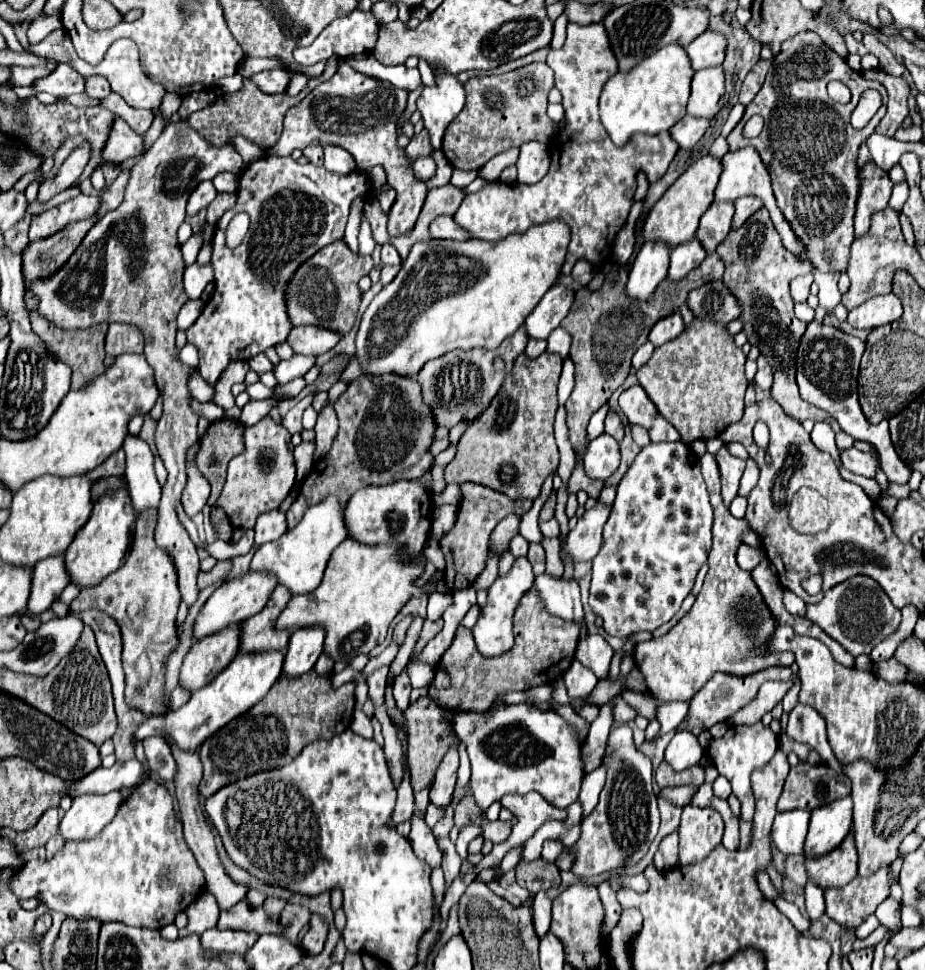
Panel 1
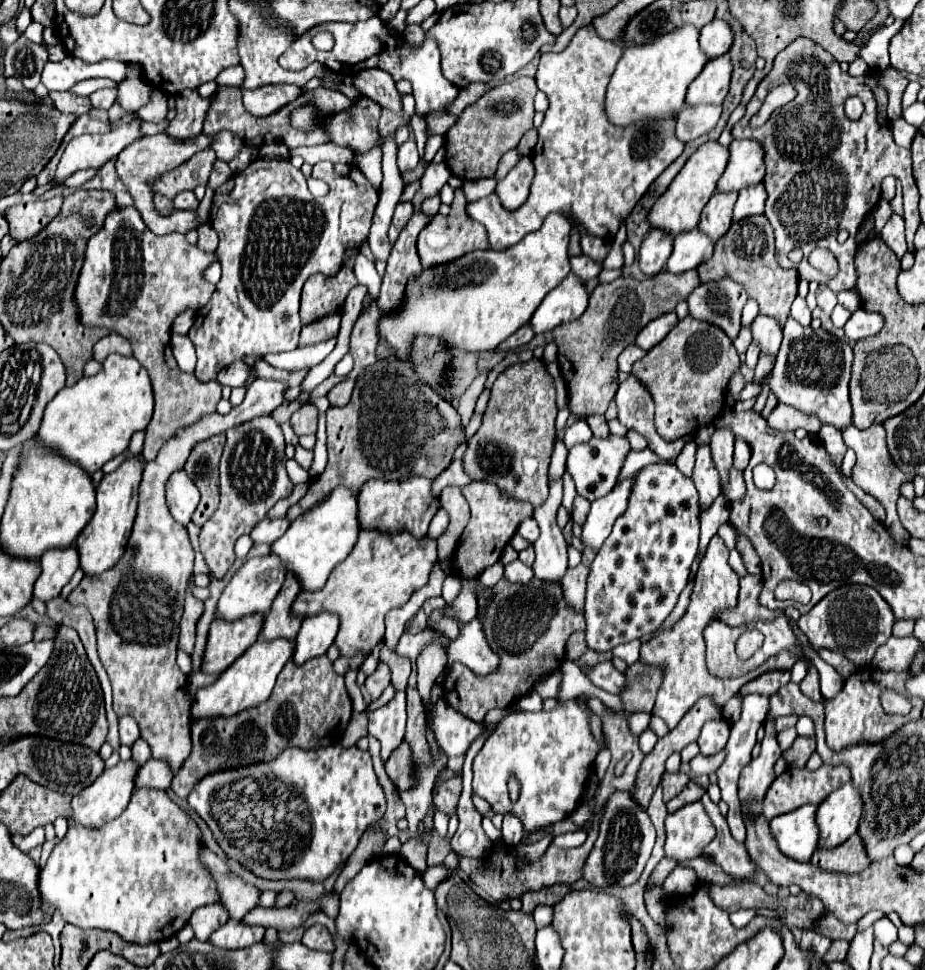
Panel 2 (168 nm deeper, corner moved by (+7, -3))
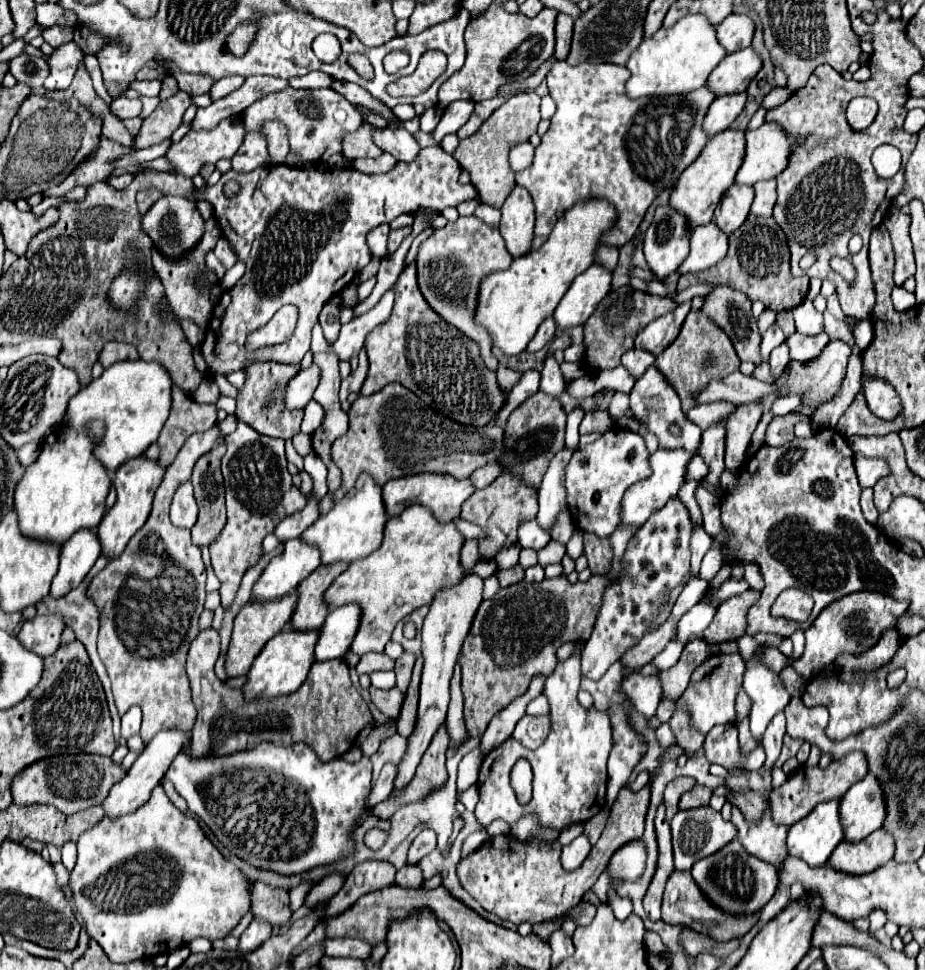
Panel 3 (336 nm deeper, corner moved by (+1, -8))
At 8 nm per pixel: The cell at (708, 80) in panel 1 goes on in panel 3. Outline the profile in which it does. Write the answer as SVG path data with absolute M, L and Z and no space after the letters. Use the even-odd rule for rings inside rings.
M742 48L738 52L728 54L710 74L706 86L716 94L734 94L744 92L750 80L760 72L762 60L752 48Z

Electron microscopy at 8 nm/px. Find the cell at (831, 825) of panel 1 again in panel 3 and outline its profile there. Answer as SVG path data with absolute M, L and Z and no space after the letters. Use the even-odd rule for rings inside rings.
M874 774L856 782L842 796L842 826L848 842L864 840L868 834L884 826L886 804L884 790Z

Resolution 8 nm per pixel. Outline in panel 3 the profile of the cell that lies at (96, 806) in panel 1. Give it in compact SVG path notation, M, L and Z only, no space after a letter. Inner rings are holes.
M166 730L166 732L156 734L152 738L152 742L144 748L140 758L134 762L134 766L126 772L126 776L116 786L112 786L108 798L102 802L102 806L106 810L106 816L130 814L130 812L138 810L140 806L144 806L148 802L152 790L160 784L160 780L168 772L168 768L170 768L172 760L176 758L176 754L180 754L186 744L188 744L188 736L182 730Z

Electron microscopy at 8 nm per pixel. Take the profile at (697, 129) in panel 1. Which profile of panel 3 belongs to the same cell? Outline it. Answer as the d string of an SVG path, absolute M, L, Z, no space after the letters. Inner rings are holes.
M746 92L718 96L712 102L712 106L704 118L704 130L708 132L708 136L714 136L714 134L726 130L738 118L738 114L744 110L744 104L746 104Z

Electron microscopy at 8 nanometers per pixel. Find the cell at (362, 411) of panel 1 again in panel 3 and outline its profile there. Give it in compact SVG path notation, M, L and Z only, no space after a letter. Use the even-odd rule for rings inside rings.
M388 384L384 390L372 394L372 398L358 398L348 416L348 432L336 438L332 446L332 462L342 472L342 484L336 492L332 492L332 498L330 494L324 498L320 504L320 514L326 514L340 498L344 498L362 472L368 472L380 486L392 478L416 472L442 472L454 478L468 478L474 470L482 468L490 460L498 460L504 452L502 426L492 424L480 430L460 426L424 406L416 394L400 384Z

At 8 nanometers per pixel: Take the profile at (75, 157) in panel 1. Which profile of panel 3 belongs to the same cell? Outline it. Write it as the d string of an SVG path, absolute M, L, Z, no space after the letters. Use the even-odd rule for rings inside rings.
M176 92L172 98L162 100L158 108L144 120L140 134L134 138L134 148L150 148L174 134L174 130L182 124L182 116L186 108L192 104L190 94Z

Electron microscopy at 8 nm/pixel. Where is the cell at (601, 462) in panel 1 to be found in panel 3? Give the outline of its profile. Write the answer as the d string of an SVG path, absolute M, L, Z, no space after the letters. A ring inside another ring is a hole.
M614 426L596 442L578 448L564 470L566 502L576 528L596 534L598 538L608 538L620 526L620 502L624 492L650 474L650 454L638 432Z

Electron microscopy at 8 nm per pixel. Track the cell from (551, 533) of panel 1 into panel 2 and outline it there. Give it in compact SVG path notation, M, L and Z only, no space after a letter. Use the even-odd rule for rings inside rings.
M526 519L526 521L522 521L522 525L518 527L518 533L520 533L524 539L528 539L530 543L534 543L534 541L538 539L538 535L540 535L540 527L538 527L538 523L536 523L534 519Z

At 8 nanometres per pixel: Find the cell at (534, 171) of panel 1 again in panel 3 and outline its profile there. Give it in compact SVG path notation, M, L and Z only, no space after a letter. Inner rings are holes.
M516 186L500 212L500 234L506 242L506 250L512 258L528 254L534 238L534 202L528 190Z

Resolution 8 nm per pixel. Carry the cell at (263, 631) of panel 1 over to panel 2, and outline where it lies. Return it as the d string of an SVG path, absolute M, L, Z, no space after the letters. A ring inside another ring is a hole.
M286 575L286 581L278 593L278 597L274 599L270 611L264 615L264 623L262 623L262 631L260 631L260 641L272 641L272 639L288 639L294 641L302 617L294 617L290 613L290 605L298 595L298 581L290 575Z

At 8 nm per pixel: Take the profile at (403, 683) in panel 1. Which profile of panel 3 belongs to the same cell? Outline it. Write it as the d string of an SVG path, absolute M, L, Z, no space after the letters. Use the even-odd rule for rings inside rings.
M388 764L388 766L382 768L380 778L372 786L372 790L370 790L370 794L364 802L364 808L372 808L372 806L376 806L376 804L380 804L388 798L388 794L392 792L392 778L396 778L396 766Z

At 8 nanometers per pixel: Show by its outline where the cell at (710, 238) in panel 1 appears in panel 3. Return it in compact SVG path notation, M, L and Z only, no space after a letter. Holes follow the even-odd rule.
M732 184L720 202L720 214L716 224L726 234L732 234L748 216L754 200L754 188L744 184Z

